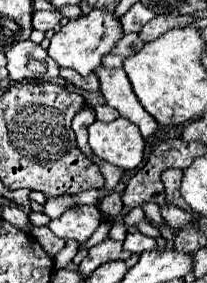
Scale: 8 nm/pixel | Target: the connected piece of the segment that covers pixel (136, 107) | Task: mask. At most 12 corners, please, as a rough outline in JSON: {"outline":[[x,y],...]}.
{"outline":[[123,69],[95,73],[105,103],[149,139],[157,131]]}

